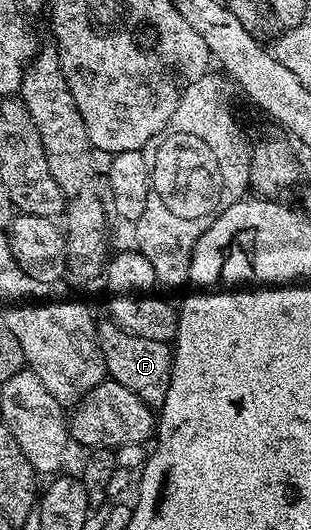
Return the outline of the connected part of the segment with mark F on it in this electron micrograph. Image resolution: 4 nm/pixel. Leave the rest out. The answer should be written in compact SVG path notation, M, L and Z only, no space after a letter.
M113 319L97 325L98 344L102 348L102 357L106 363L106 375L109 379L120 382L120 386L128 386L132 394L136 394L146 404L160 406L168 394L170 371L172 370L172 348L169 343L145 340L127 332Z

